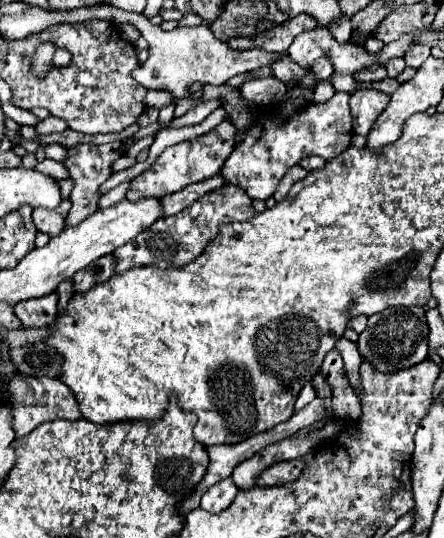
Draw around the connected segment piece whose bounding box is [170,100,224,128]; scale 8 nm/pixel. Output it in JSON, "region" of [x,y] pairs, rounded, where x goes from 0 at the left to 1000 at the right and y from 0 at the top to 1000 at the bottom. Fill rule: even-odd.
{"region":[[[464,186],[464,190],[450,190],[450,193],[441,193],[432,204],[423,204],[414,216],[392,219],[383,234],[387,234],[387,238],[441,234],[441,230],[450,230],[468,212],[477,212],[486,201],[495,201],[500,190],[505,190],[505,186]]]}

